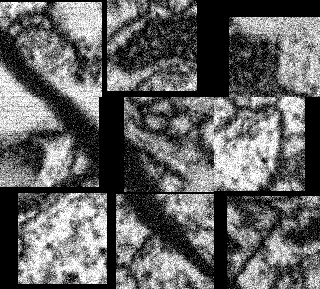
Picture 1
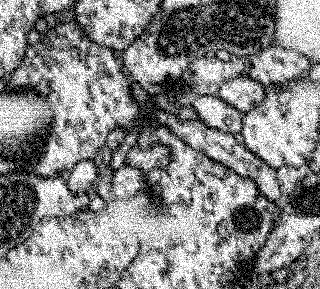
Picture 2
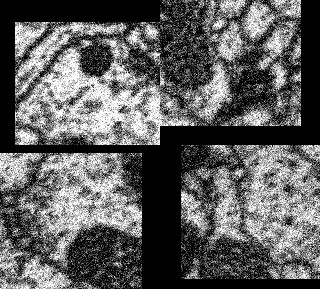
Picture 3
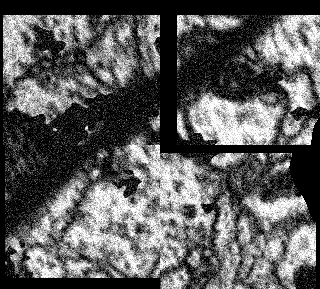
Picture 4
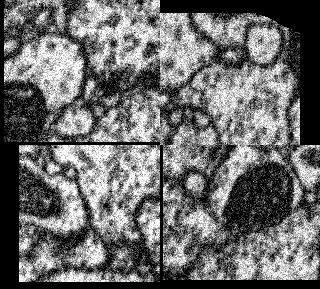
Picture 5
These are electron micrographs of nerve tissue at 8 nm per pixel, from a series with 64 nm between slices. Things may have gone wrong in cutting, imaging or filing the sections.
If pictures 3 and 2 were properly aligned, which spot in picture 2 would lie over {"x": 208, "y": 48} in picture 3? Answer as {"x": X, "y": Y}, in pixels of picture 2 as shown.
{"x": 203, "y": 49}

